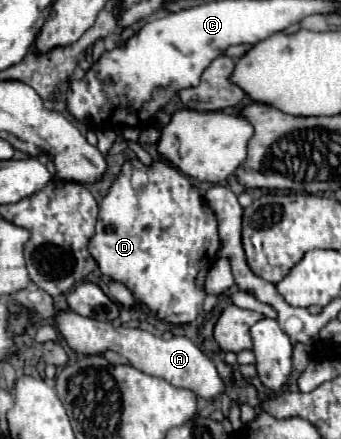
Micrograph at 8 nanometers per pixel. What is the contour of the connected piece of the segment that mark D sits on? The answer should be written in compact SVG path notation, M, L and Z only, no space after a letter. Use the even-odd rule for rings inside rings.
M133 159L121 167L121 175L99 205L95 235L89 241L89 253L95 257L101 273L113 281L127 285L131 291L135 291L133 295L137 301L145 303L153 313L173 325L191 323L193 319L197 319L197 315L201 315L205 291L201 287L195 287L195 275L201 267L211 267L215 263L217 251L219 237L217 217L213 209L209 207L209 203L205 203L199 187L195 187L187 175L183 175L163 159L153 161L151 165L143 165L139 159ZM133 169L143 169L147 173L147 183L139 189L135 189L135 185L131 183Z

